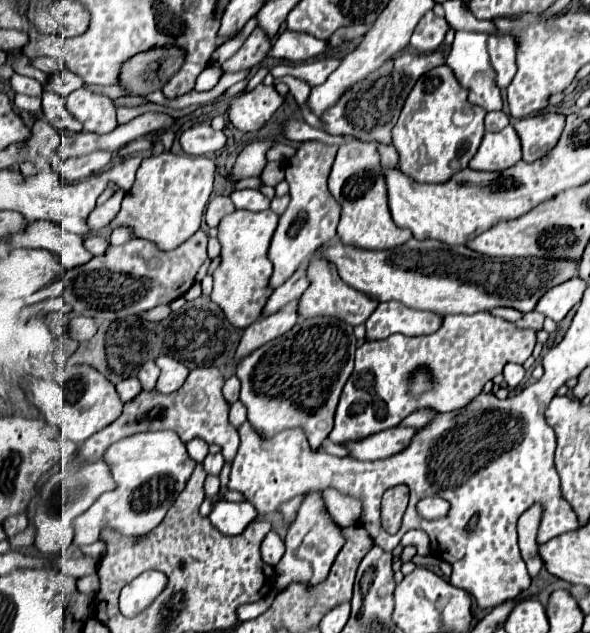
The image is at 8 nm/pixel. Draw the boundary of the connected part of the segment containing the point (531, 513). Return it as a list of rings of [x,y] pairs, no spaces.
[[[534,504],[520,516],[517,522],[518,543],[520,543],[522,559],[526,561],[530,577],[536,577],[544,565],[544,561],[540,561],[540,553],[538,553],[540,543],[536,541],[542,513],[542,506]]]

